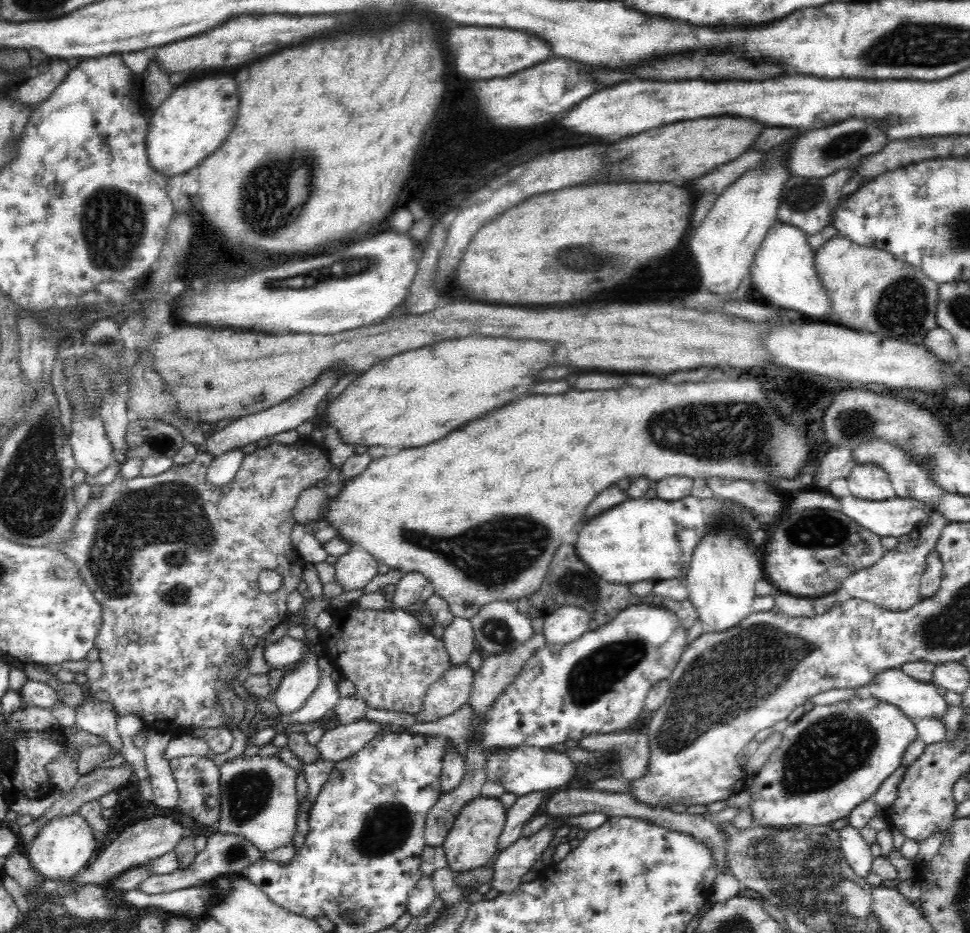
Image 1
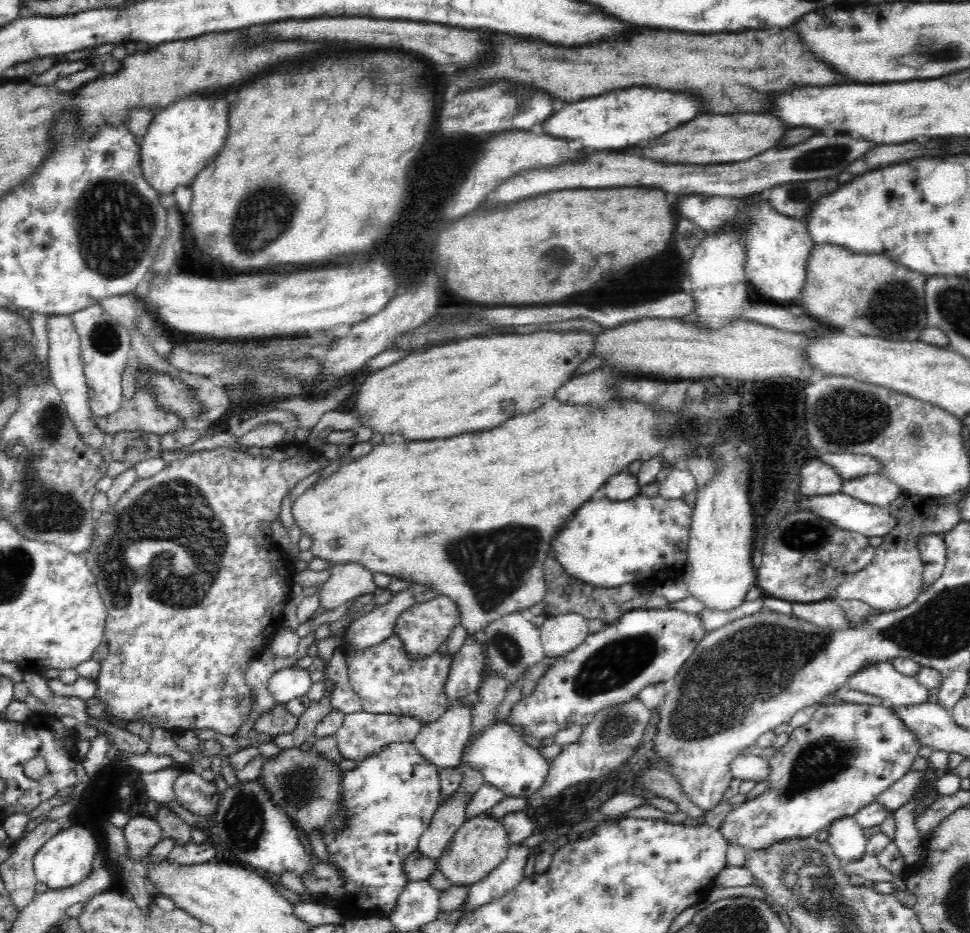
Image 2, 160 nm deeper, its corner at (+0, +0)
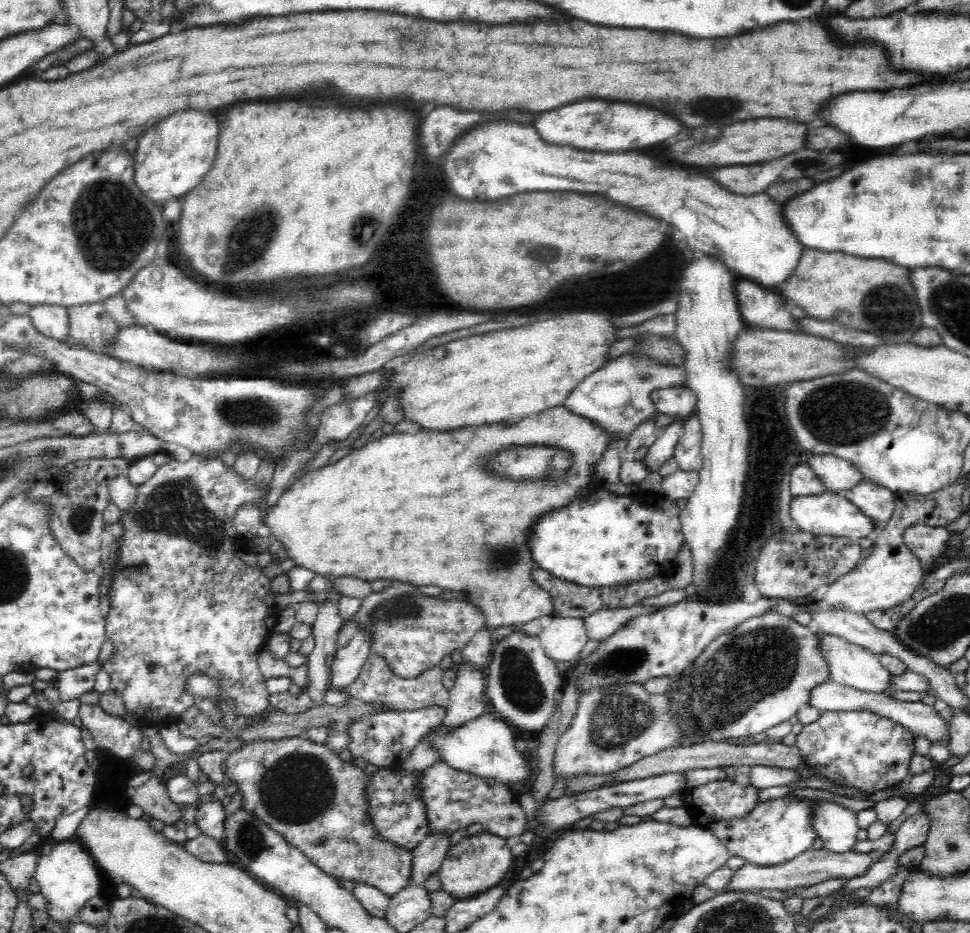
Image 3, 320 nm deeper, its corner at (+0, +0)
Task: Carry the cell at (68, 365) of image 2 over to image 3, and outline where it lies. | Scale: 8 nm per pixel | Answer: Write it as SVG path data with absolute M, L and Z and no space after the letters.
M36 304L26 315L30 317L32 327L40 334L57 341L66 340L69 334L66 307L57 304Z

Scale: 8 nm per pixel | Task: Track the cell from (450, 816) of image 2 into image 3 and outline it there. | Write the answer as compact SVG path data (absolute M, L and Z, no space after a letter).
M447 834L426 835L420 845L411 851L413 866L409 886L424 887L431 875L439 872L450 848L450 836Z

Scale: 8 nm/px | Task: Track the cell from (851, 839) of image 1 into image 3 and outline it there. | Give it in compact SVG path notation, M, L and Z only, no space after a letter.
M810 801L812 828L822 840L824 849L832 853L849 852L857 842L856 813L830 801Z

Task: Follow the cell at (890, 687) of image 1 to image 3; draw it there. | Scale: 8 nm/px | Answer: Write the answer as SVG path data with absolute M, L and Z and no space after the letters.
M818 634L820 653L828 665L828 678L835 683L866 692L880 692L890 684L892 675L882 666L879 656L836 635Z

